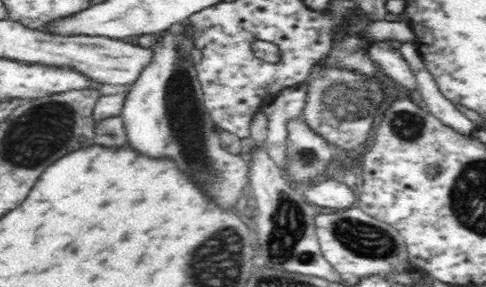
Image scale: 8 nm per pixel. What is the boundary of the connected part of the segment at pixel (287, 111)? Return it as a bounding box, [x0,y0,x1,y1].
[260,85,304,169]

